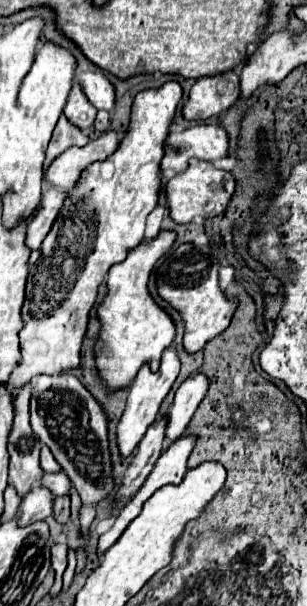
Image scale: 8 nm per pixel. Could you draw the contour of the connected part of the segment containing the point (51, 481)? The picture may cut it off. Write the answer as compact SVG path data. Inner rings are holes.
M58 472L58 474L44 474L40 484L46 486L54 496L64 496L64 494L68 494L68 490L70 490L70 486L72 486L70 480L66 478L66 474L62 474L62 472Z

